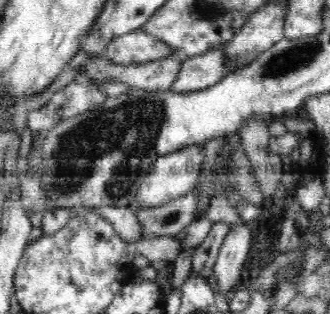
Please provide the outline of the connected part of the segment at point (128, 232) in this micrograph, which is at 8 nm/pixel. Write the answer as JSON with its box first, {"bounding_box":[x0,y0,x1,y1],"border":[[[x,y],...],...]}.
{"bounding_box":[84,208,143,243],"border":[[[84,208],[85,211],[93,210],[93,213],[101,215],[101,217],[109,220],[109,223],[113,225],[113,229],[117,231],[119,238],[125,243],[135,243],[141,240],[143,236],[143,229],[141,229],[141,223],[137,221],[133,208]]]}

